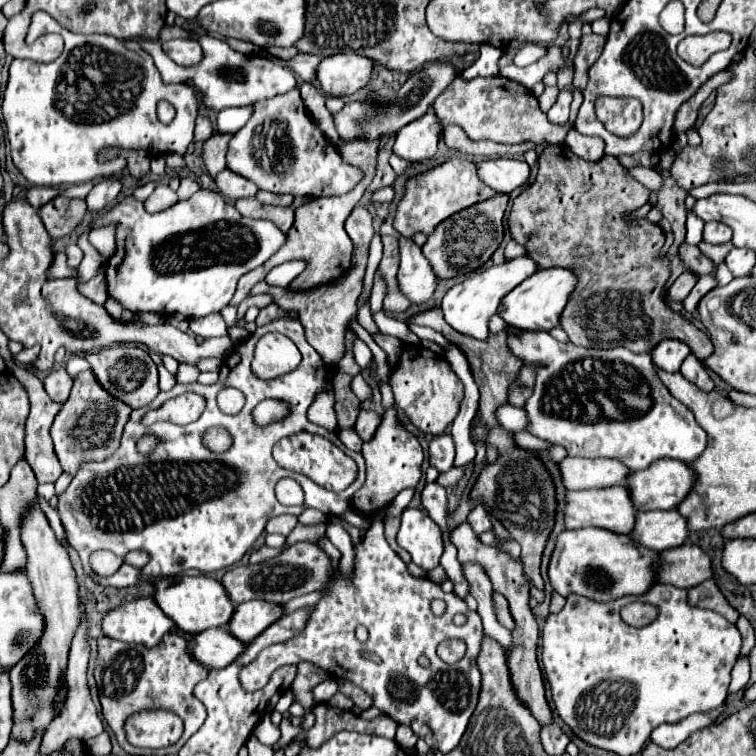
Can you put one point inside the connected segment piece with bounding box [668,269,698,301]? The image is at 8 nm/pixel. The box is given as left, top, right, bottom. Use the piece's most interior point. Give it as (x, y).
(687, 280)

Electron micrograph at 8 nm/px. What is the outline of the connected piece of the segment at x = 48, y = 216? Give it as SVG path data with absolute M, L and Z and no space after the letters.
M54 197L44 207L40 207L40 217L52 239L60 239L72 233L86 215L86 203L82 199Z

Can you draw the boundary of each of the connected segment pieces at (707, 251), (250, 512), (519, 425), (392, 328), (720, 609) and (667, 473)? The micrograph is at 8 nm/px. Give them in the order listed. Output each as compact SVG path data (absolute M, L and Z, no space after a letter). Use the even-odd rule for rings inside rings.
M704 241L698 244L698 248L702 251L702 254L708 257L715 267L718 267L724 261L726 255L733 247L734 245L731 241L721 245L711 245Z
M276 319L274 323L268 323L264 327L258 327L244 343L240 343L234 353L224 361L222 369L220 369L220 379L218 383L214 385L200 385L200 383L188 383L188 385L182 385L182 383L176 383L174 389L170 391L162 391L148 407L142 407L142 409L134 409L130 413L130 421L126 423L126 429L124 429L124 435L122 435L122 445L120 449L106 461L102 463L84 463L78 471L78 475L72 479L70 487L60 495L58 499L58 513L60 513L60 519L66 527L66 533L68 533L68 539L70 539L70 545L80 553L80 559L82 559L82 565L84 569L88 569L90 565L90 555L98 549L106 549L106 551L112 551L114 555L118 557L124 557L126 553L130 553L132 549L144 549L148 551L150 555L150 563L144 567L144 569L134 569L132 565L120 565L120 569L108 577L100 577L100 575L94 575L92 577L96 579L96 583L100 585L112 585L112 587L128 587L128 585L136 585L138 583L138 577L144 573L144 575L162 575L162 577L174 577L174 575L180 575L182 571L188 571L188 569L198 569L202 573L210 573L210 571L218 571L218 569L226 569L226 567L232 567L236 561L242 559L242 555L256 543L256 539L264 533L264 527L268 523L268 519L272 515L282 515L282 513L290 513L290 515L300 515L304 513L306 509L318 509L322 511L326 517L336 517L336 515L342 515L344 511L348 511L350 507L350 495L354 495L364 484L366 479L366 467L365 461L362 459L360 452L354 452L347 450L340 441L338 433L330 432L316 423L310 423L308 417L306 417L306 411L308 407L312 405L312 401L316 399L316 393L322 389L324 385L324 377L327 377L331 368L322 363L322 358L310 343L306 343L306 337L302 335L302 325L298 323L298 319ZM266 331L280 331L282 335L290 337L298 347L300 353L302 353L302 363L278 377L276 381L270 381L270 383L262 383L262 381L254 381L252 377L252 369L250 369L250 363L252 363L252 353L254 353L254 345L258 343L258 339L266 333ZM220 385L226 385L226 387L236 387L244 393L246 397L246 405L244 409L238 413L238 415L224 415L218 405L216 405L216 393L220 391ZM186 391L194 391L194 393L200 393L206 397L206 409L202 413L202 417L190 425L174 425L170 421L158 421L158 423L152 423L152 425L144 425L142 419L144 415L150 411L150 409L158 409L164 401L168 401L170 397L176 397L180 393L186 393ZM262 399L288 399L290 401L290 407L292 407L292 415L284 421L276 421L276 423L270 423L266 427L256 427L254 419L252 419L252 409L262 401ZM210 427L224 427L230 437L232 437L232 447L226 449L224 453L214 453L210 449L206 449L206 445L202 443L204 441L204 433L210 429ZM148 431L154 431L162 437L162 445L158 445L158 449L152 453L152 455L140 455L136 449L134 449L134 437L140 435L140 433L148 433ZM298 431L310 431L310 433L318 433L322 437L326 437L338 445L348 456L357 462L358 476L353 484L344 491L344 493L332 493L332 491L326 491L322 487L318 487L312 479L300 475L300 473L292 473L292 471L286 471L282 467L278 467L278 463L274 461L272 457L272 447L274 443L278 443L282 437L286 435L294 435ZM282 477L294 477L298 483L302 483L302 489L304 489L304 503L300 507L286 507L282 503L278 503L276 495L274 495L274 485L278 479Z
M506 405L498 409L498 421L508 429L508 431L526 431L528 427L528 417L524 409L518 409L514 405Z
M378 311L378 313L374 313L372 315L372 319L374 319L374 323L376 323L376 327L378 327L378 331L380 333L390 333L390 335L396 335L398 339L402 339L404 343L420 343L420 339L414 335L414 333L410 333L408 331L408 325L406 323L402 323L402 321L398 321L398 319L394 319L394 317L386 317L386 313L384 311Z
M710 579L706 583L700 583L694 589L688 589L688 603L692 607L716 611L722 617L726 617L730 623L736 623L736 619L740 617L738 611L734 611L734 607L730 607L730 603L722 595L722 591L718 589L718 585L716 585L714 579Z
M658 459L658 463L652 463L650 467L642 471L630 473L626 479L626 485L632 493L632 501L636 505L636 511L652 511L652 509L676 509L680 501L690 493L690 489L696 483L696 475L690 469L690 465L678 461L678 459Z

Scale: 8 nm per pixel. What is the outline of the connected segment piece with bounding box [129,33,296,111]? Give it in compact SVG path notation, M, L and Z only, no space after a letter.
M204 33L204 51L206 51L206 55L204 55L202 63L198 63L198 67L180 67L180 65L176 65L164 53L160 41L140 38L130 38L129 40L137 42L152 56L154 64L158 67L160 75L162 75L162 81L166 85L192 81L194 87L200 91L204 105L208 109L214 109L214 111L222 111L226 107L254 105L256 101L276 97L280 93L288 93L290 89L296 87L296 79L294 79L290 69L280 67L280 65L272 63L266 57L238 53L238 51L230 49L228 43L224 43L220 39L214 39L214 37L208 37L206 33Z

